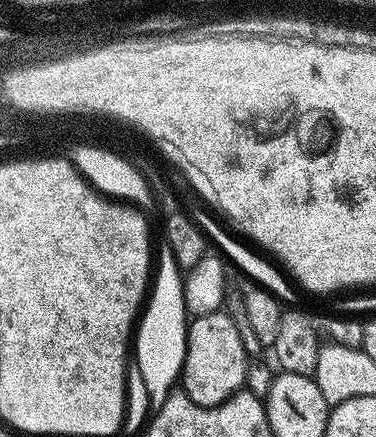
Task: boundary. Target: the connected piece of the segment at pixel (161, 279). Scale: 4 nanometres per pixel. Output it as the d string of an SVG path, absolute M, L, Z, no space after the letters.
M164 250L164 258L158 258L158 270L146 300L146 307L138 320L134 332L134 364L140 367L140 380L148 391L152 406L159 406L173 391L180 380L180 369L184 366L184 351L188 337L188 324L184 311L184 286L182 272L177 267L173 250Z

